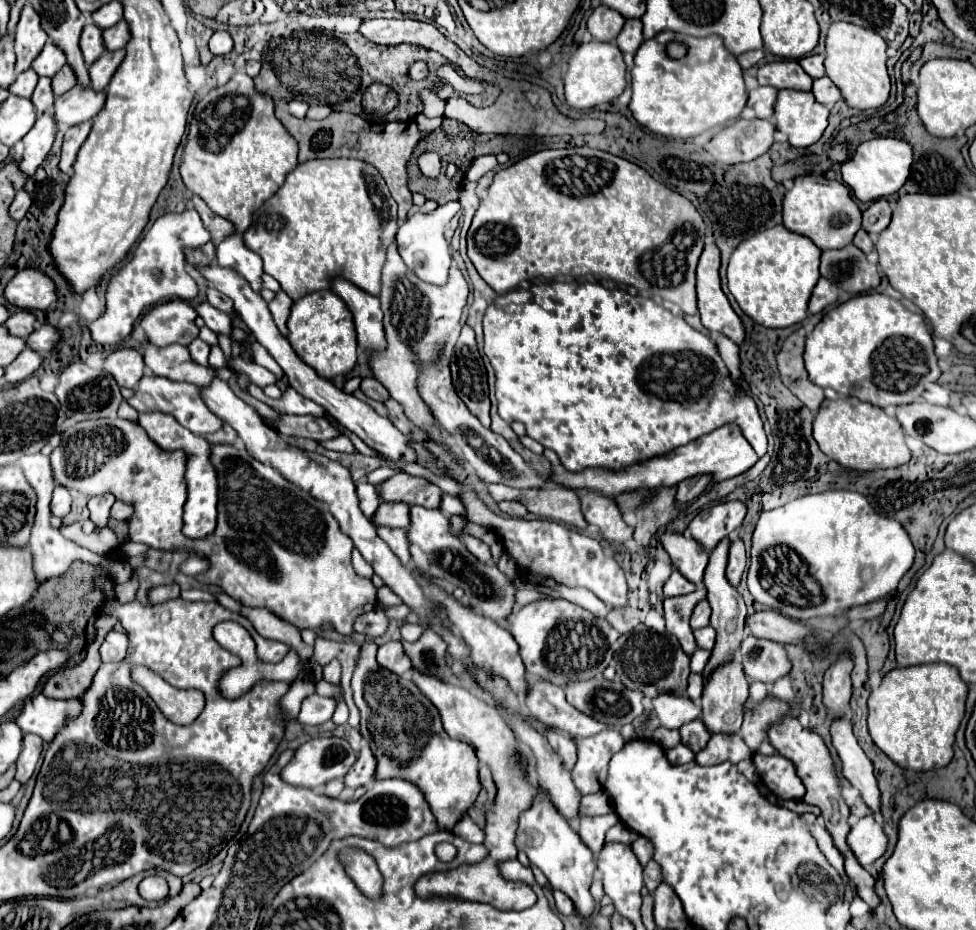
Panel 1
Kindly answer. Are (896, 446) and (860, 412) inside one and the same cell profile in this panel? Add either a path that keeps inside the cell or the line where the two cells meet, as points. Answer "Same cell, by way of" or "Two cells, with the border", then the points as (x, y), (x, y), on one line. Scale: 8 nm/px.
Same cell, by way of (870, 437)

